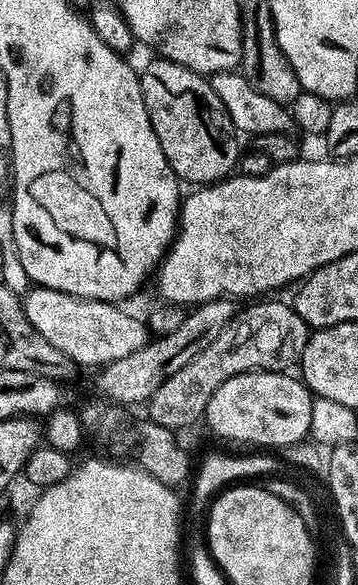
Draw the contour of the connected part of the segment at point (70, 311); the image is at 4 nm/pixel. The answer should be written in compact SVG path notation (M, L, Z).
M44 286L28 289L22 295L22 300L29 324L33 324L33 328L37 328L37 332L41 332L41 336L45 336L45 340L49 340L49 344L53 344L53 348L65 352L65 356L69 356L79 368L83 368L83 366L95 366L94 368L108 366L113 364L113 360L122 360L124 356L137 352L137 348L145 348L145 344L149 341L146 321L142 317L134 318L129 311L122 310L124 308L122 305L114 302L89 300L81 296L73 296L69 292L57 292L53 288L45 288Z

